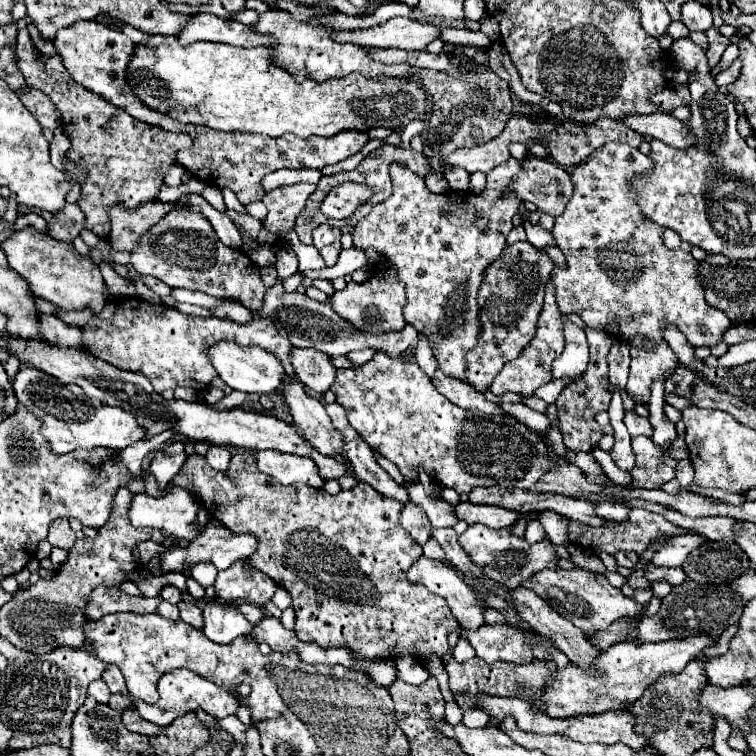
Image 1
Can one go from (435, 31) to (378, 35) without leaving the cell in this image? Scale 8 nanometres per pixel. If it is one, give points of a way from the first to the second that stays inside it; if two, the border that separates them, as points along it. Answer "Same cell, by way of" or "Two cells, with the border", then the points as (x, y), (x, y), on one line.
Same cell, by way of (406, 32)

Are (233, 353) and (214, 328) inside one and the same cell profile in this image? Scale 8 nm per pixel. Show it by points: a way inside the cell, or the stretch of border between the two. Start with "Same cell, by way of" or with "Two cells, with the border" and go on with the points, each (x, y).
Two cells, with the border (206, 350), (206, 347), (208, 345), (213, 345), (219, 343), (220, 341), (231, 341), (234, 343), (240, 343), (240, 345), (251, 345)

